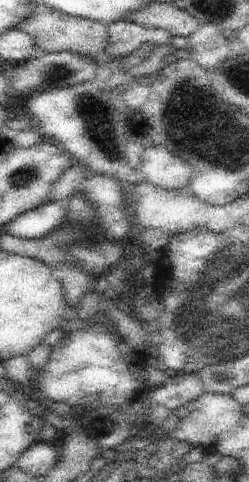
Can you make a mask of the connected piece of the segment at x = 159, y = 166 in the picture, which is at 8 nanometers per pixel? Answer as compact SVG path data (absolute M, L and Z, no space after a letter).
M164 146L149 147L143 151L139 170L146 181L165 190L175 190L190 185L192 166L177 158Z

